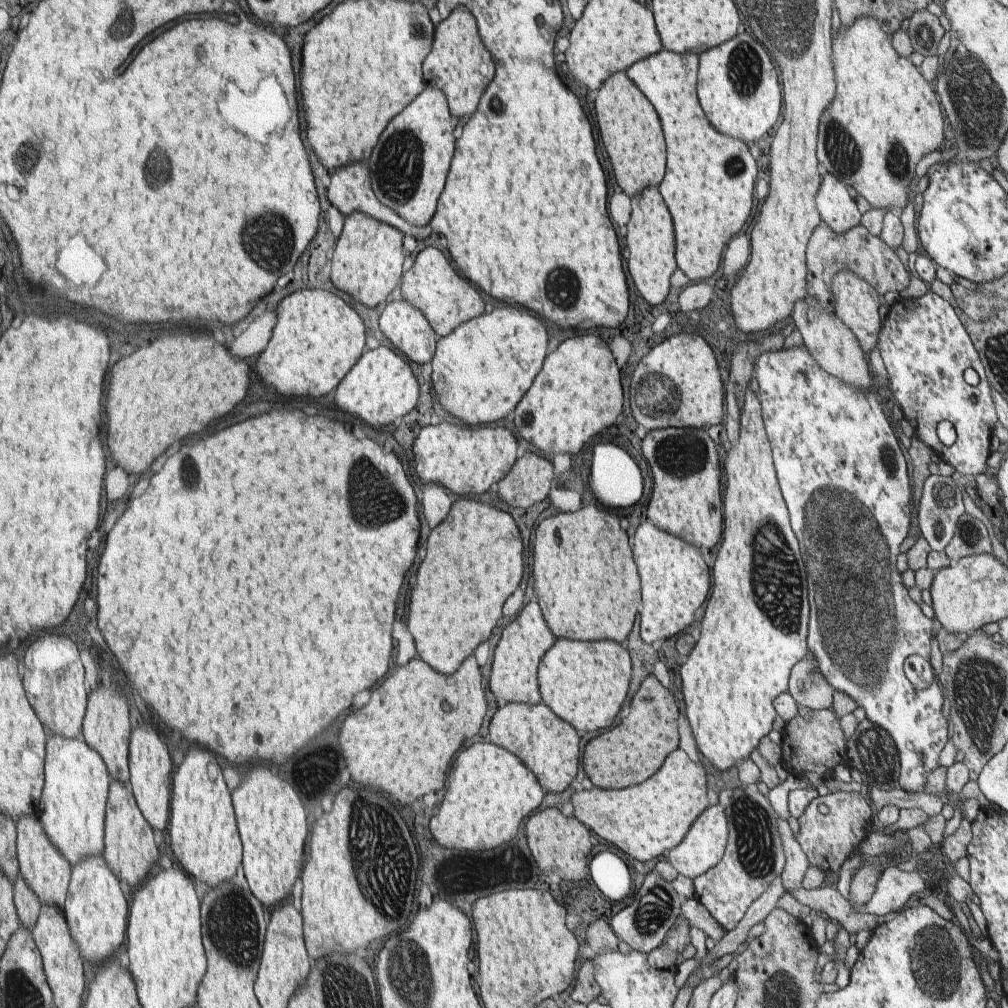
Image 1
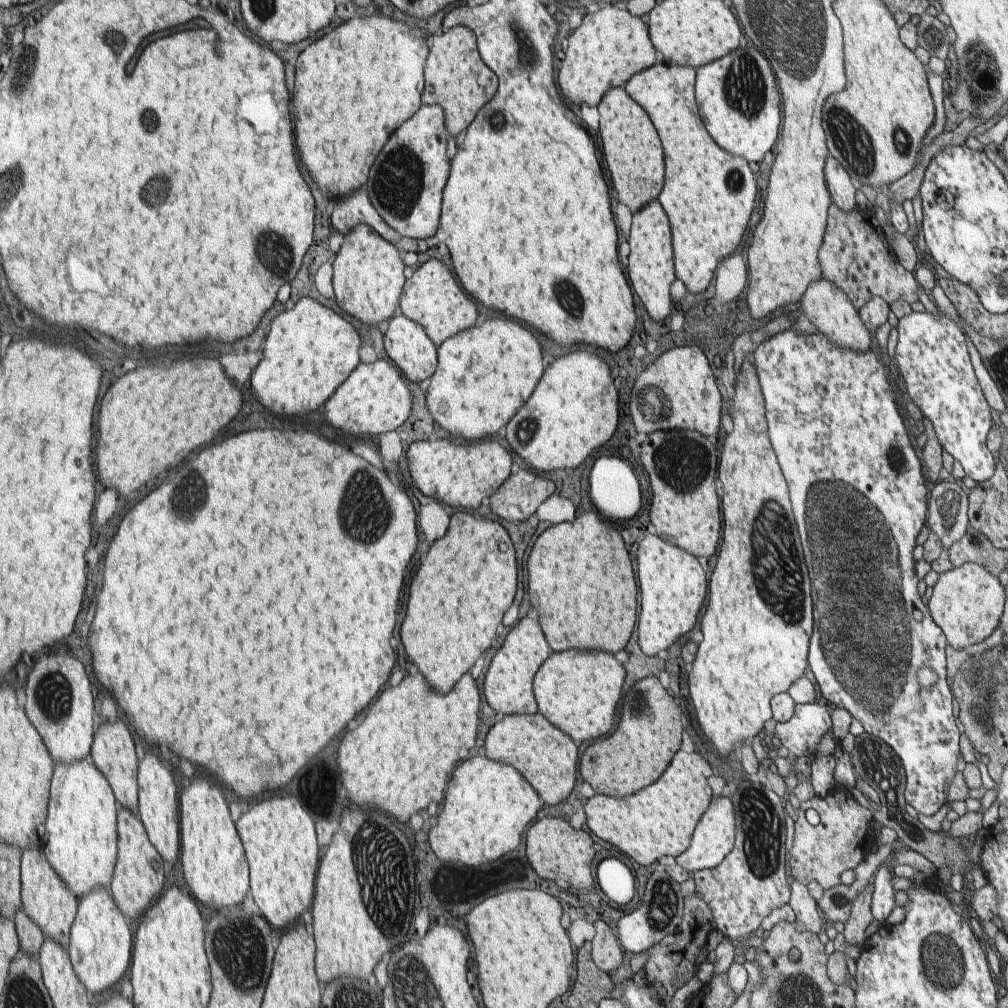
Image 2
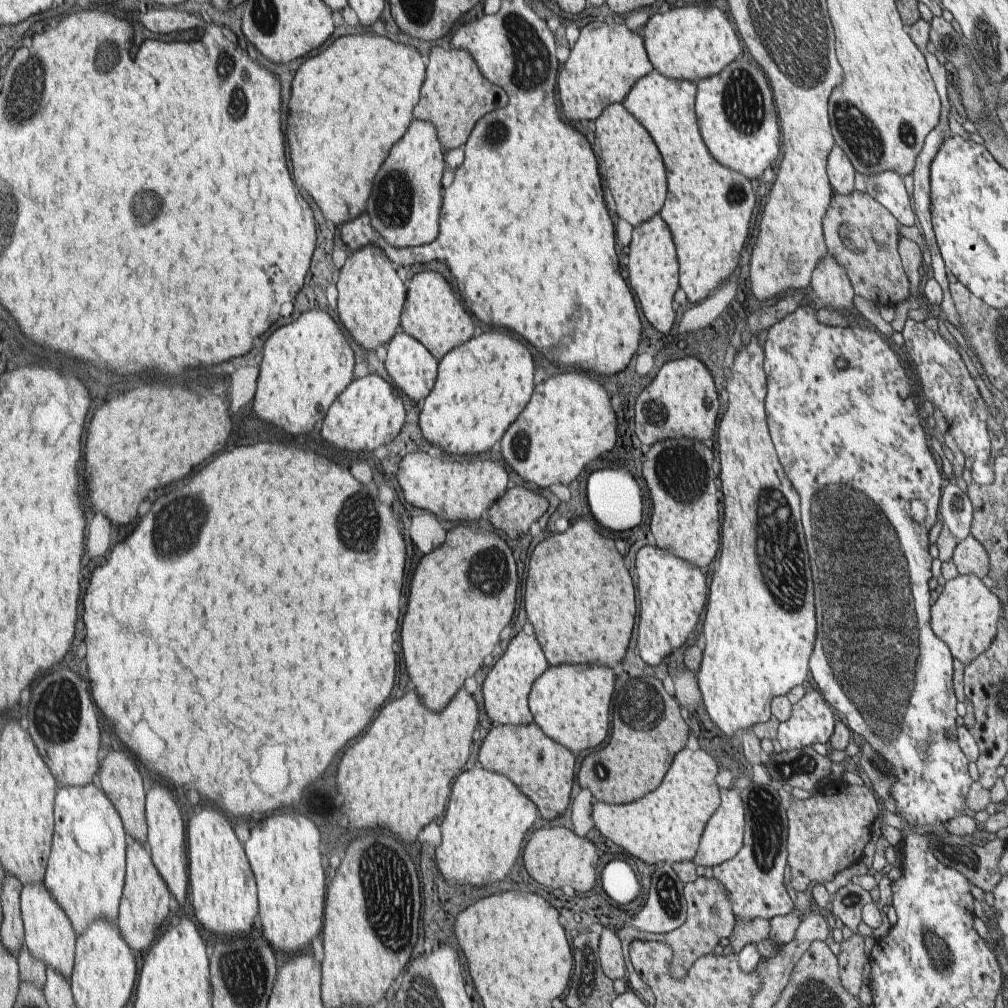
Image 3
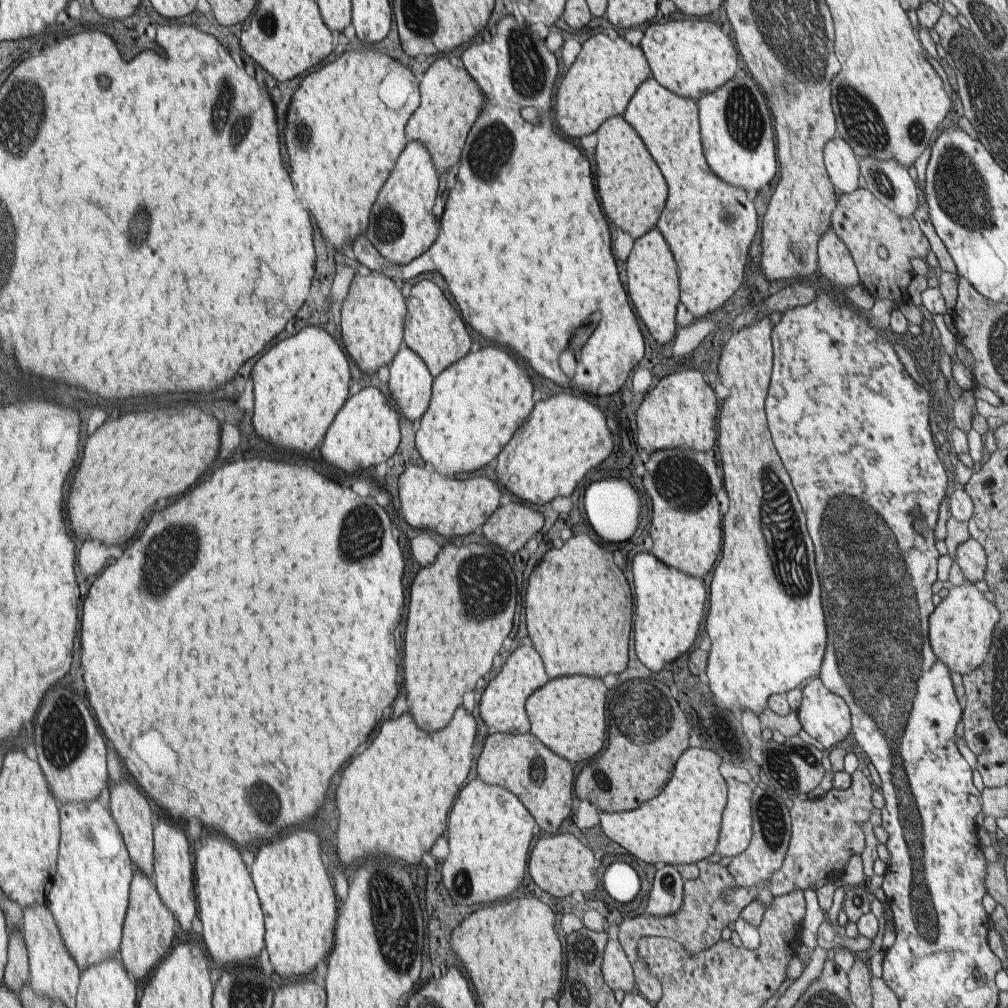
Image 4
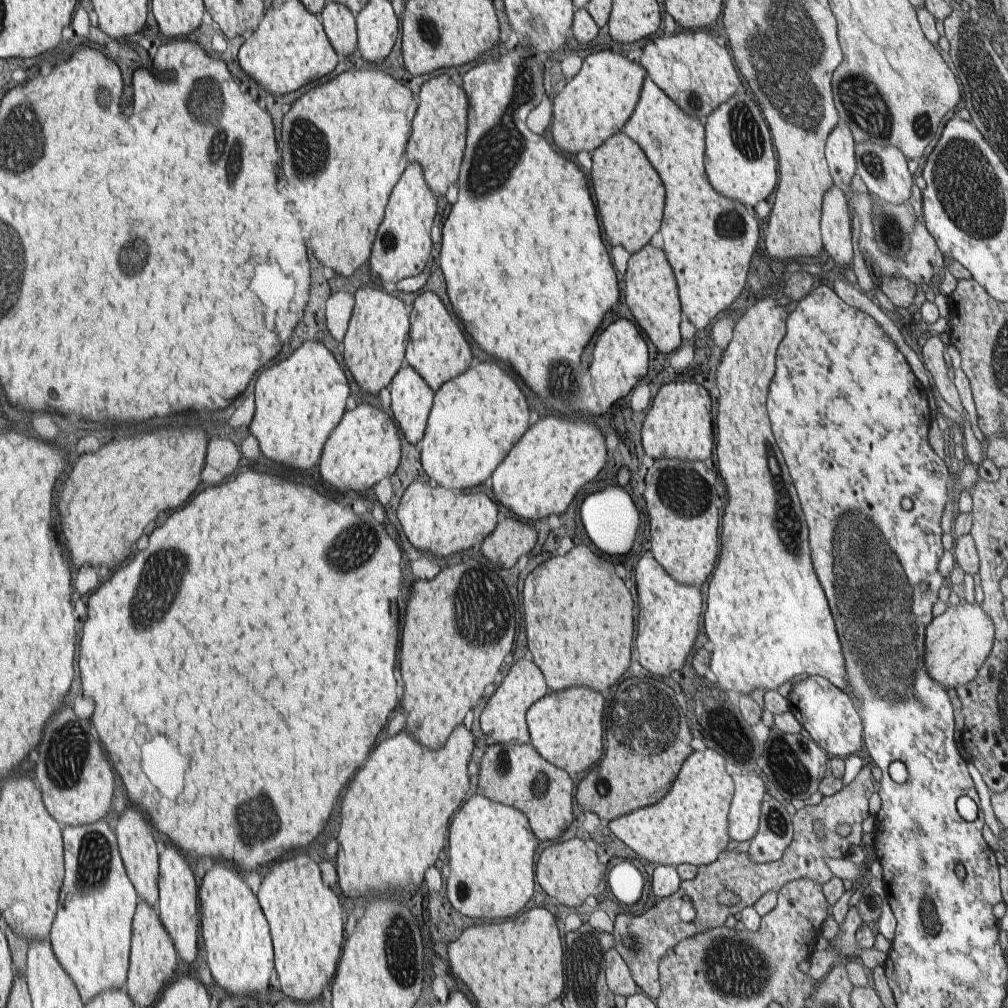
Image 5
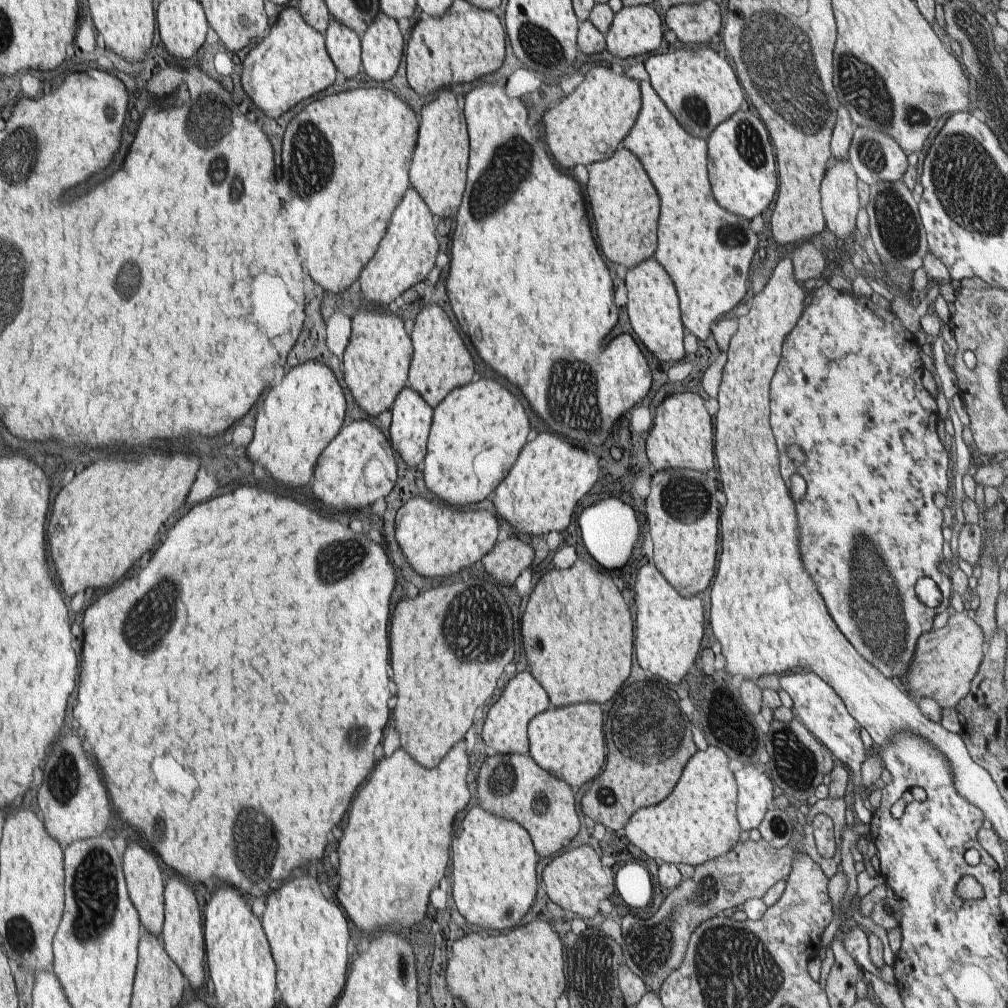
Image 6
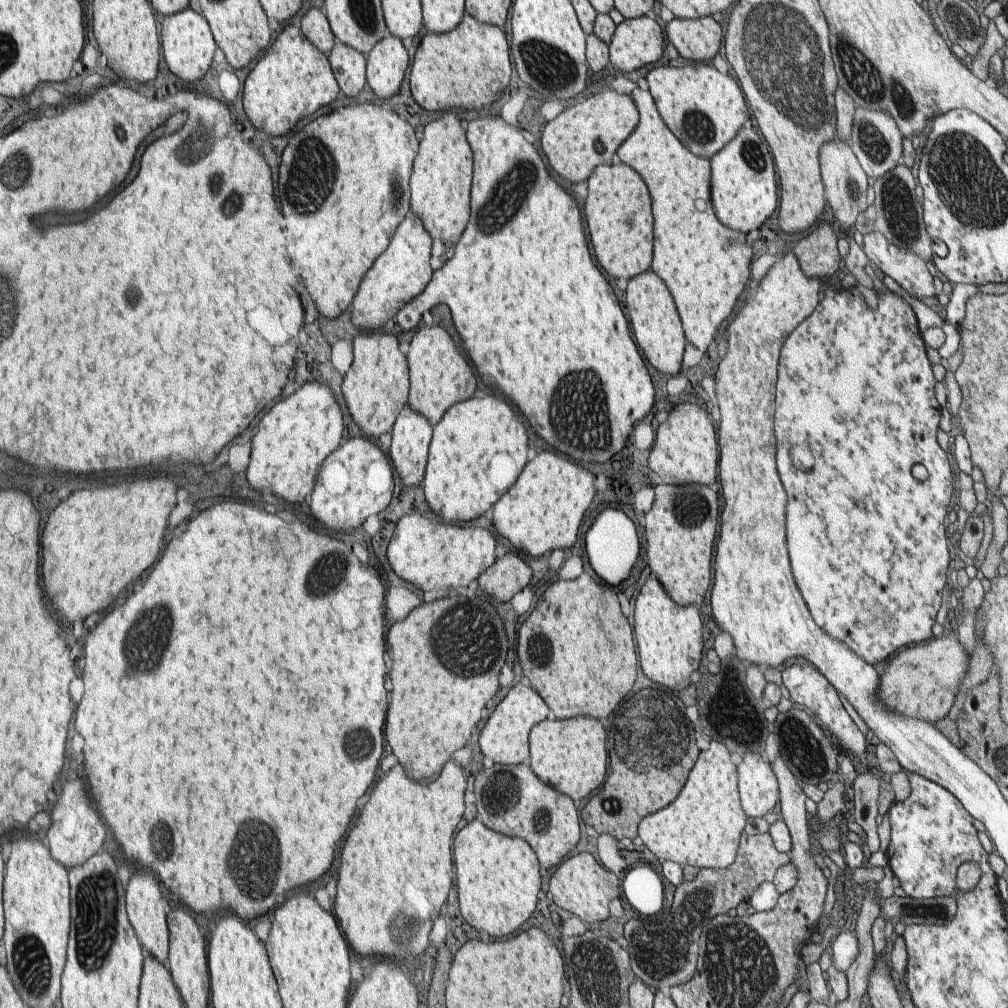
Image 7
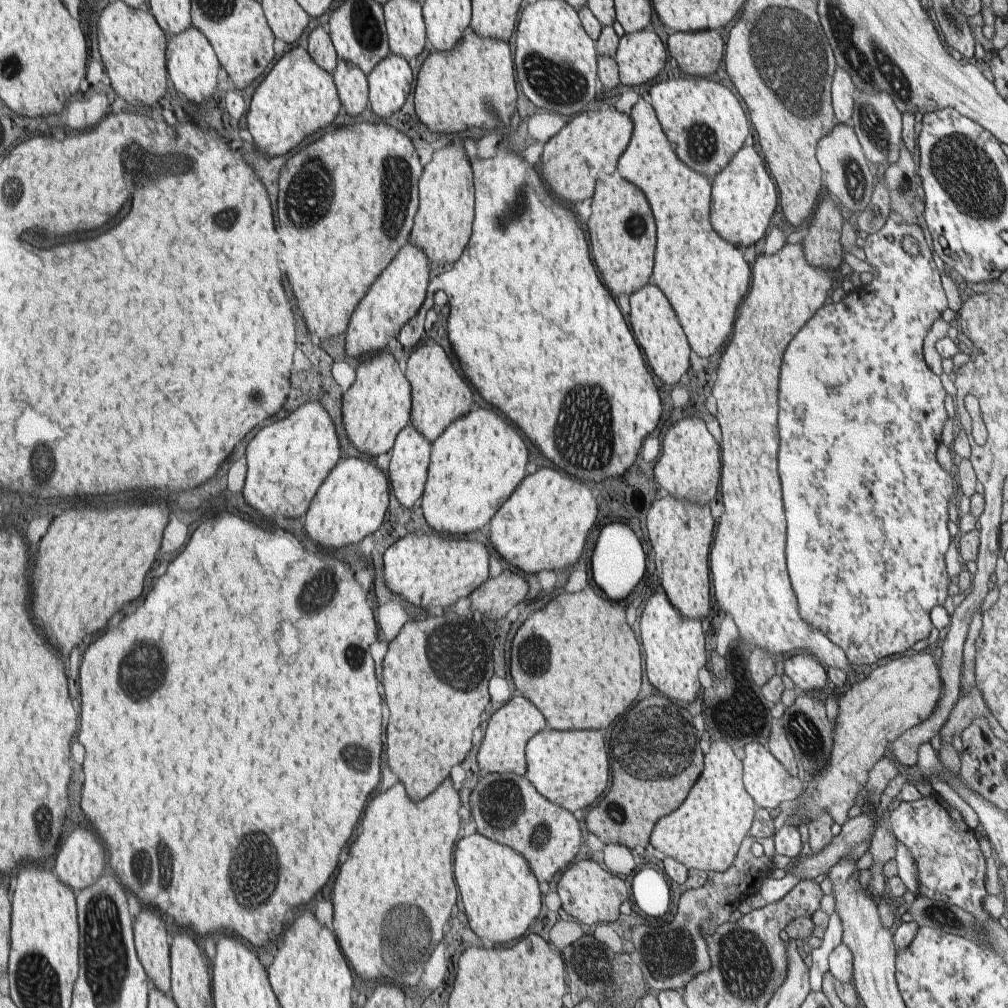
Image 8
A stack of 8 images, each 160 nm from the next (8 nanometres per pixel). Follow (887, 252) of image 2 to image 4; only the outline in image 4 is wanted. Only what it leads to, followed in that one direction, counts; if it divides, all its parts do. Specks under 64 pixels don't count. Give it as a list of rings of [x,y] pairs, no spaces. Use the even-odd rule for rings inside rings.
[[[858,187],[854,189],[854,192],[839,194],[837,205],[831,216],[831,227],[847,244],[855,260],[859,280],[869,290],[872,297],[886,298],[894,302],[898,307],[909,300],[910,297],[906,288],[908,288],[908,284],[916,275],[913,271],[912,261],[914,259],[926,260],[928,250],[930,250],[930,243],[928,243],[928,239],[922,233],[918,222],[913,216],[901,217],[891,208],[882,204],[870,190]],[[882,246],[887,248],[888,258],[880,258],[878,248],[882,248]]]

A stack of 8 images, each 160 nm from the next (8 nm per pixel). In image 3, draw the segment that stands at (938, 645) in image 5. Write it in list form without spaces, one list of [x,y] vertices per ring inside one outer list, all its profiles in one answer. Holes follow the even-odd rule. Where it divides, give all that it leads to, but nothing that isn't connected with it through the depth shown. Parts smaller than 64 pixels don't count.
[[[958,575],[952,580],[942,581],[942,584],[944,589],[931,606],[930,626],[932,632],[946,643],[953,658],[963,665],[969,665],[988,650],[994,640],[1004,606],[976,575]]]

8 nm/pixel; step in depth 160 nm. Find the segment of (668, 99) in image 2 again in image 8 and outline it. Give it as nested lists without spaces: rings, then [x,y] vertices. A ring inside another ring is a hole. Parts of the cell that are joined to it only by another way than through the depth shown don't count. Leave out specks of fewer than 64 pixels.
[[[639,97],[629,116],[633,121],[633,138],[617,164],[617,171],[624,180],[637,185],[645,193],[646,200],[653,209],[657,245],[652,284],[657,285],[673,305],[674,312],[677,313],[678,320],[682,323],[682,328],[685,328],[686,336],[689,337],[692,350],[699,357],[713,359],[712,354],[716,354],[716,350],[732,334],[732,326],[735,326],[737,320],[736,310],[740,302],[744,301],[744,296],[749,294],[750,266],[742,258],[742,252],[736,250],[732,243],[724,240],[713,229],[710,182],[677,157],[662,130],[661,121],[656,120],[657,114],[654,114],[654,109],[650,103]]]

